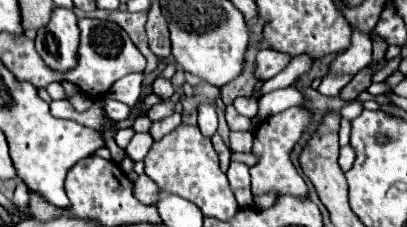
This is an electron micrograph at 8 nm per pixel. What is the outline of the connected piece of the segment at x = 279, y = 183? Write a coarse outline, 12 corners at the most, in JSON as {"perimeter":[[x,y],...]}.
{"perimeter":[[290,107],[256,133],[252,193],[306,197],[290,151],[310,113]]}

